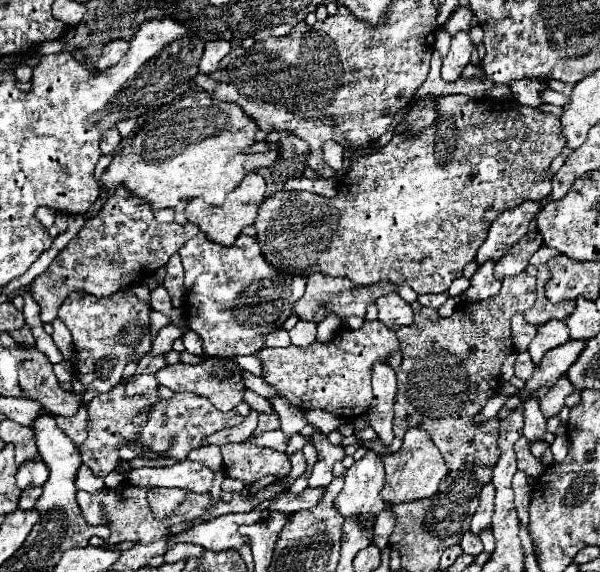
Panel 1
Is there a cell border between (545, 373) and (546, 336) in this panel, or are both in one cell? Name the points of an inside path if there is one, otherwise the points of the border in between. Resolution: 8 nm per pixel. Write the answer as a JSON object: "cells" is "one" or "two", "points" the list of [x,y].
{"cells":"two","points":[[536,366],[539,366],[547,351],[555,349],[559,345],[564,345],[570,339]]}

